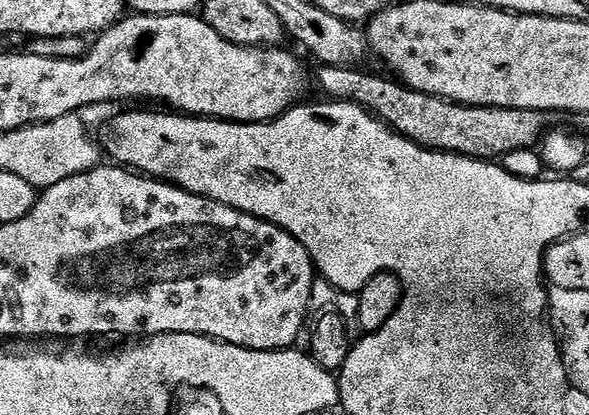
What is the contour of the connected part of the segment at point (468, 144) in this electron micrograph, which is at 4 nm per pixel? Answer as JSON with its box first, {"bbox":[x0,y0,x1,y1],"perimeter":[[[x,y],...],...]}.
{"bbox":[317,67,546,160],"perimeter":[[[344,67],[320,68],[317,79],[333,101],[357,103],[377,116],[399,135],[413,140],[430,151],[447,151],[450,155],[466,155],[468,159],[496,160],[497,155],[513,155],[516,151],[536,148],[546,134],[546,116],[536,111],[520,111],[510,107],[468,107],[427,93],[412,91],[396,78],[384,79],[369,71]]]}

